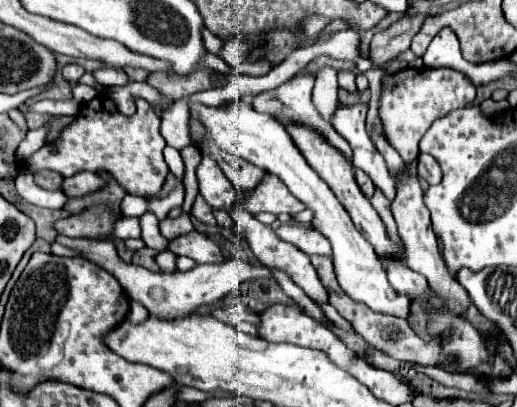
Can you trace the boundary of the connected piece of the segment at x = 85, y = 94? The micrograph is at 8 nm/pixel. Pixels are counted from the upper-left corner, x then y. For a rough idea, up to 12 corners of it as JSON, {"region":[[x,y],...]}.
{"region":[[74,85],[74,99],[80,105],[98,95],[90,85]]}

